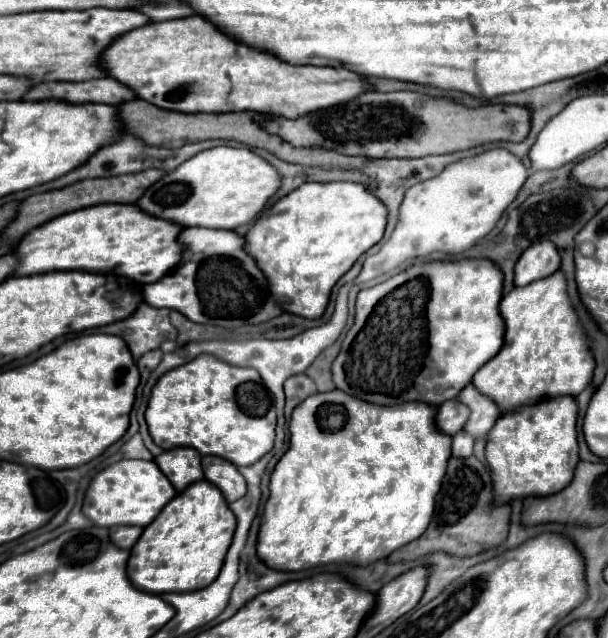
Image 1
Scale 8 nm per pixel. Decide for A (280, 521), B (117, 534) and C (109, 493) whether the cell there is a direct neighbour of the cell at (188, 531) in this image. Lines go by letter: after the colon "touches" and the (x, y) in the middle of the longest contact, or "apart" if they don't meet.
A: apart
B: touches (137, 539)
C: touches (159, 512)

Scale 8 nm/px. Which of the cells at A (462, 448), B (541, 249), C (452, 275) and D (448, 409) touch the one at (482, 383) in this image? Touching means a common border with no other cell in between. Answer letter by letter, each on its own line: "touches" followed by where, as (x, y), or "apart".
A: apart
B: touches (537, 279)
C: touches (502, 342)
D: apart

